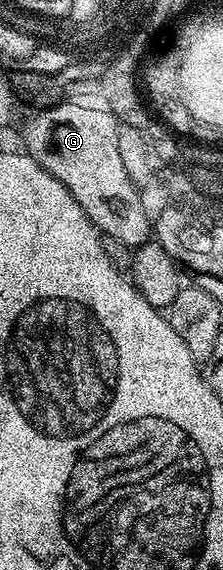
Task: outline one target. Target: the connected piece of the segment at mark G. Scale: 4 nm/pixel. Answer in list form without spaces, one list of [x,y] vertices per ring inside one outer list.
[[[60,106],[49,107],[40,110],[37,115],[23,127],[23,143],[26,154],[36,159],[45,170],[69,193],[73,193],[73,201],[85,209],[89,221],[104,236],[116,238],[117,241],[124,242],[132,249],[140,247],[141,244],[148,242],[149,236],[153,231],[153,219],[147,216],[147,207],[143,204],[140,188],[135,186],[135,182],[125,173],[125,164],[121,161],[121,153],[117,149],[117,137],[121,126],[118,119],[109,114],[76,113],[63,110]]]

